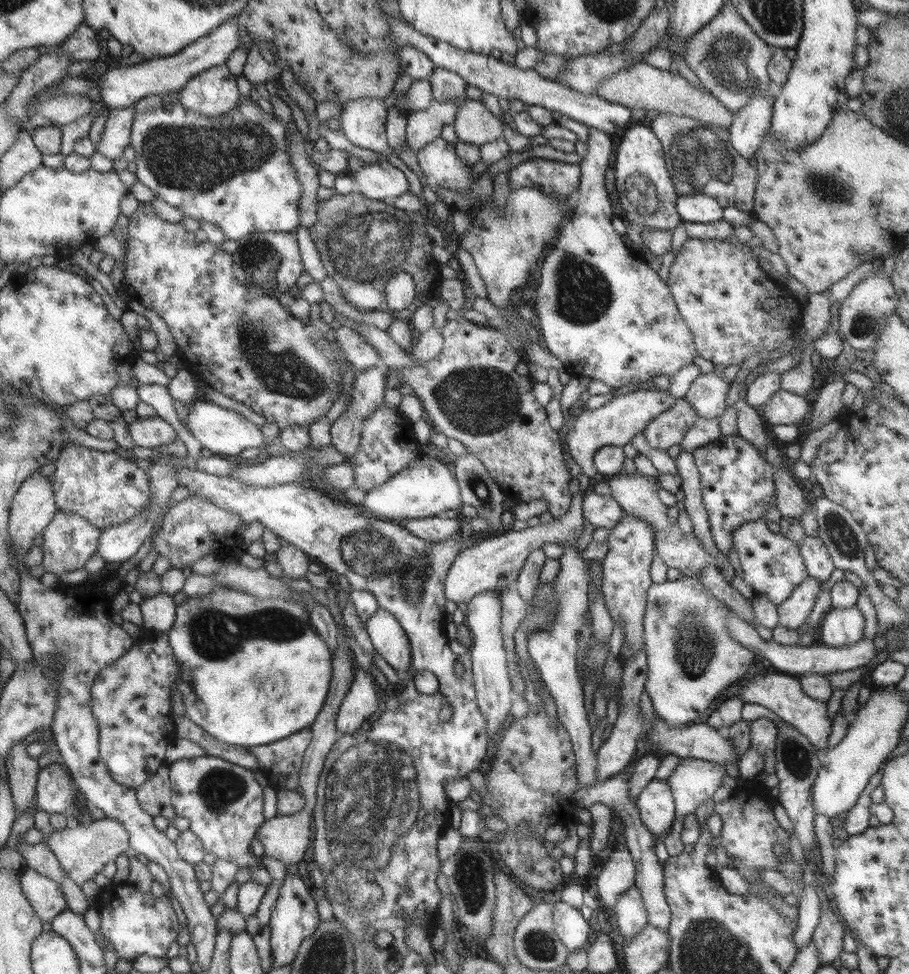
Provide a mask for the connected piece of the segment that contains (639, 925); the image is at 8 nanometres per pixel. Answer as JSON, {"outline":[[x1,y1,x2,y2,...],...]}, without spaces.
{"outline":[[635,885,625,890,615,906,617,924,620,934,628,941,649,925,648,911,640,889]]}

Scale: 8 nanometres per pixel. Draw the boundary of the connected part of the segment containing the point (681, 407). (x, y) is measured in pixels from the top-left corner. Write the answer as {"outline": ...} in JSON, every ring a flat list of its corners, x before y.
{"outline":[[682,397,677,399,670,410,660,413,651,420,645,426,643,435,652,448,667,451,671,446,681,444,684,435,698,419,695,408]]}

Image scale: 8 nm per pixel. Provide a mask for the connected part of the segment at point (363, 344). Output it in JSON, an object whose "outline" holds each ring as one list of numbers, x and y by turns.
{"outline":[[343,326,335,329,338,344,346,353,347,360,356,372,362,372,375,366,383,367,379,352,360,333]]}

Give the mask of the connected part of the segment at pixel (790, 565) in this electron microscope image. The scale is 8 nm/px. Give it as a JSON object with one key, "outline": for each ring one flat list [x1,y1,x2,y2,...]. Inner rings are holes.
{"outline":[[764,519,742,524,733,532,734,548,738,553,743,570,743,580,750,585,756,597,764,597,776,606,783,604,792,595,793,590,800,586,808,577,800,546,768,529]]}

